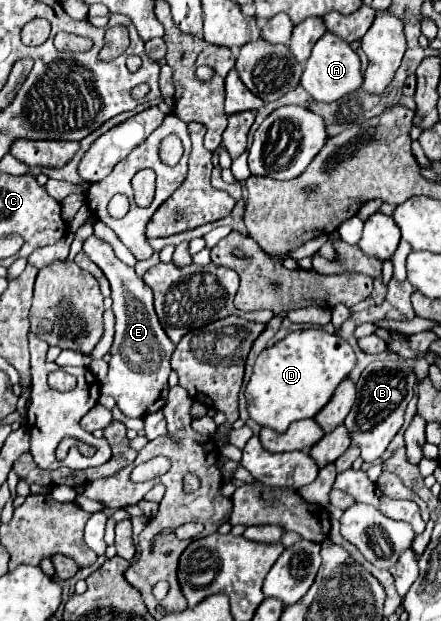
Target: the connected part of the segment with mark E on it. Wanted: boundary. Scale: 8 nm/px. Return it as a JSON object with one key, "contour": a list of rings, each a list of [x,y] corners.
{"contour":[[[89,236],[83,244],[85,254],[103,270],[111,284],[113,298],[113,314],[115,314],[115,342],[111,346],[111,362],[109,374],[101,384],[101,392],[113,396],[121,412],[129,418],[143,418],[147,414],[157,412],[159,408],[151,408],[167,388],[167,378],[171,372],[171,354],[175,344],[165,334],[163,326],[153,308],[153,292],[151,288],[135,274],[133,268],[125,266],[111,250],[111,246],[97,236]]]}

